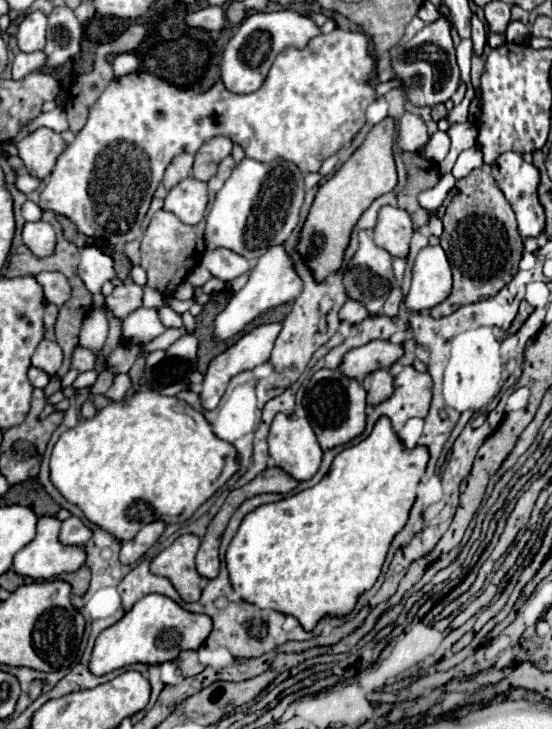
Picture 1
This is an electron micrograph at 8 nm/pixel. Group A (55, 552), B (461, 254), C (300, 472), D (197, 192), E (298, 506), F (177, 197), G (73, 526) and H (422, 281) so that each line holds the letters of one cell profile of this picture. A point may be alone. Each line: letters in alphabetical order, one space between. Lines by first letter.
A
B
C
D F
E
G
H

